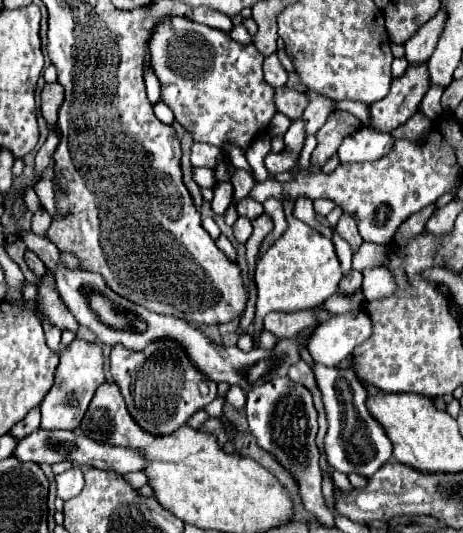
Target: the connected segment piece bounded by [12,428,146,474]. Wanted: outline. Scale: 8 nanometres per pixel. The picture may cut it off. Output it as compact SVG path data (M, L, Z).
M36 430L30 436L26 436L24 440L18 442L18 446L12 452L14 458L18 458L20 462L36 462L36 464L56 464L62 460L68 460L72 464L88 464L92 468L112 468L114 472L140 472L140 466L144 466L146 458L142 450L136 448L122 448L122 446L110 446L110 444L100 444L84 434L76 434L76 432L68 432L68 430L60 430L60 432L46 432L46 430Z

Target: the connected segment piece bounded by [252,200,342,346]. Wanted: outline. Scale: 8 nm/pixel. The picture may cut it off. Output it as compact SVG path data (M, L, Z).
M283 200L282 204L288 222L288 228L272 246L270 250L258 260L256 266L256 286L258 286L258 302L256 302L256 316L254 316L254 346L260 342L262 334L262 320L272 310L282 312L296 312L306 308L318 308L324 300L328 300L338 290L338 282L342 280L342 268L338 256L334 252L334 244L306 226L304 222L296 220L292 214L295 200Z

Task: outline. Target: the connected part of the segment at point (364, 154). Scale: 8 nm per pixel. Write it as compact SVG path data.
M368 126L356 134L348 136L348 140L342 142L338 150L340 164L364 164L374 162L380 156L388 154L394 148L394 138L390 134L382 132L368 132Z

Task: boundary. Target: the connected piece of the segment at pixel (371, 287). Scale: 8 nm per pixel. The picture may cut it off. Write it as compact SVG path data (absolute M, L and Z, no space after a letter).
M366 268L366 270L362 270L362 274L364 274L362 292L364 292L366 300L390 296L398 288L392 274L386 268Z

